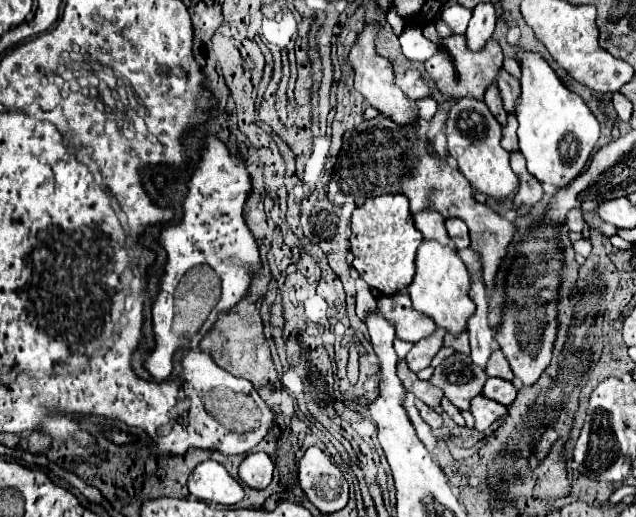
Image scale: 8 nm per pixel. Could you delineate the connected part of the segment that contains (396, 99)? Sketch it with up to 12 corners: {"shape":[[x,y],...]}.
{"shape":[[378,25],[350,51],[354,89],[396,125],[418,111],[394,85],[392,63],[376,53]]}

